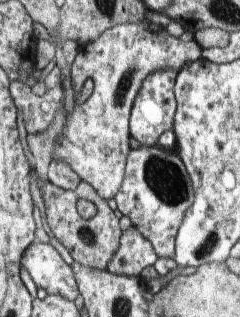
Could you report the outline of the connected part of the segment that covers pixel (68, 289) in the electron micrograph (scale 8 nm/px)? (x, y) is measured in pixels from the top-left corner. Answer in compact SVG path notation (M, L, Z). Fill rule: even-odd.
M40 241L31 244L24 255L23 264L36 288L68 300L76 300L78 297L79 286L75 271L52 244Z

